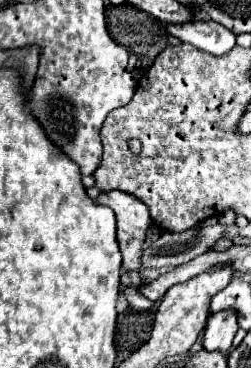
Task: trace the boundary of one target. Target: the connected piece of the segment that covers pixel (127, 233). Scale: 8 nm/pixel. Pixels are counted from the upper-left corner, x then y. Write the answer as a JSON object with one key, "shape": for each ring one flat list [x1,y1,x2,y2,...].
{"shape":[[123,190,101,192,95,202,109,206,115,212,117,244,123,254,123,270,143,270,141,252,145,232,151,226,149,208,137,196]]}

